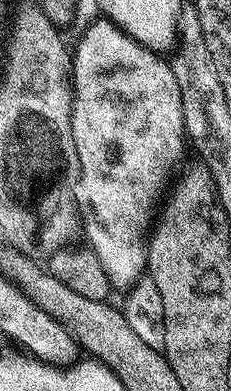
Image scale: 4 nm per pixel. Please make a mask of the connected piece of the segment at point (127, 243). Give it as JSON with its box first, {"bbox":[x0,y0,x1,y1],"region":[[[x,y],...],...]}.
{"bbox":[70,18,186,290],"region":[[[107,18],[97,19],[79,35],[75,44],[71,53],[70,85],[72,137],[74,150],[78,152],[80,177],[70,190],[70,196],[82,221],[82,236],[84,232],[88,239],[85,240],[87,247],[98,254],[98,262],[102,262],[102,270],[106,270],[106,278],[110,278],[113,289],[127,290],[145,275],[146,241],[154,220],[154,209],[169,187],[168,175],[172,167],[184,156],[186,133],[182,94],[174,79],[171,63],[161,53],[151,52],[127,36]]]}

